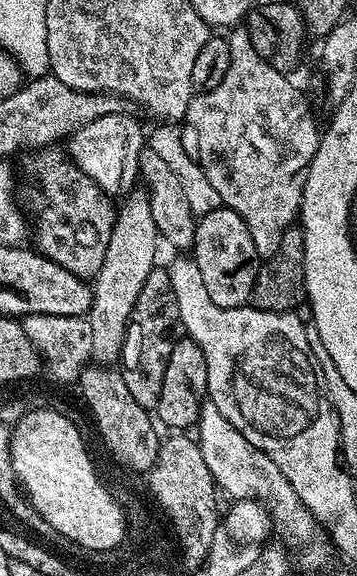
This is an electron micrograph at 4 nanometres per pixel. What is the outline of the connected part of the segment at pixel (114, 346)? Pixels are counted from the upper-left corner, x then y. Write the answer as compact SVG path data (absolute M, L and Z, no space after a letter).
M127 196L114 219L114 230L110 232L110 242L104 251L102 266L92 278L92 303L88 320L90 323L90 356L97 364L113 366L122 356L126 328L138 307L144 283L156 267L154 256L158 253L160 238L156 219L152 217L152 207L147 196Z

